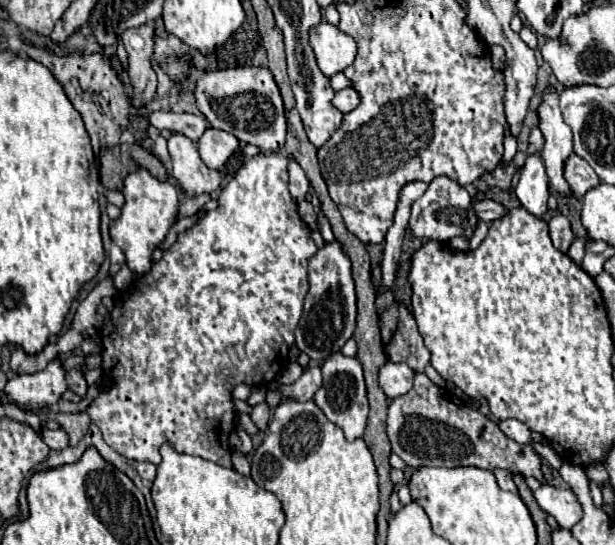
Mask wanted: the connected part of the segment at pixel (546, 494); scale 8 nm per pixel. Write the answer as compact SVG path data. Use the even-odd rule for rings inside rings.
M540 486L534 492L538 506L552 514L562 528L572 528L576 522L582 520L582 506L576 494L570 488L554 488L554 486Z

